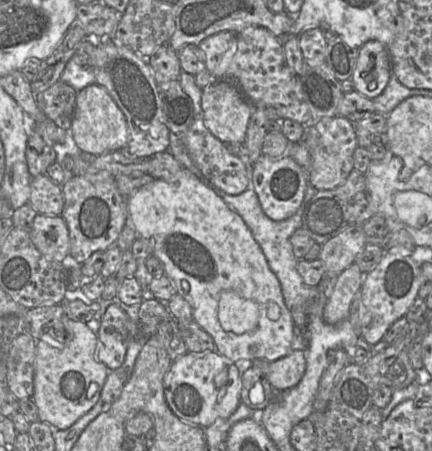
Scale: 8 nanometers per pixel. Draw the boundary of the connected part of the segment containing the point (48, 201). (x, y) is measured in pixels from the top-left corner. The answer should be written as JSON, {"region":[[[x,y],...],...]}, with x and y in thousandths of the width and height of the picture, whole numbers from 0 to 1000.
{"region":[[[109,388],[74,395],[67,452],[86,475],[141,477],[148,457],[144,410],[123,404]]]}

